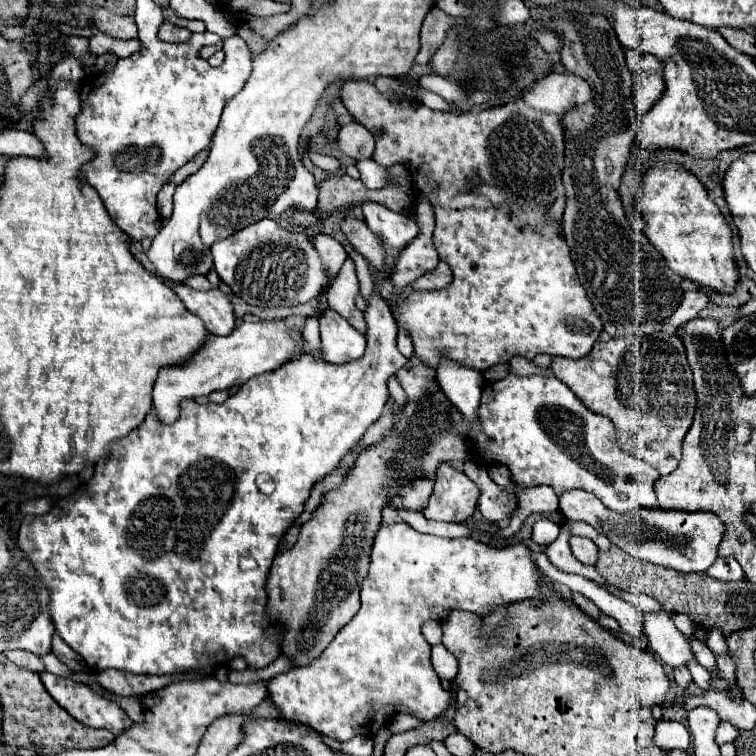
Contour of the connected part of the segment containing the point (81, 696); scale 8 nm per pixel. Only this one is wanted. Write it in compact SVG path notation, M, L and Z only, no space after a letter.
M41 673L41 679L49 695L83 725L107 729L113 735L123 733L123 729L131 725L131 719L117 707L117 703L93 693L87 685L51 673Z

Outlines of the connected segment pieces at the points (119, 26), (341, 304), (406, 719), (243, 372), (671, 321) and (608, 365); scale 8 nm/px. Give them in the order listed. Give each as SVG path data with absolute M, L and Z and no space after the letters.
M95 7L95 27L115 39L137 39L133 17L119 17L103 7Z
M347 259L333 281L333 285L327 291L329 307L335 309L339 315L343 315L357 331L365 331L365 319L363 313L355 307L355 297L359 295L359 281L355 275L355 263L353 259Z
M398 714L391 722L388 723L387 729L392 734L397 734L419 727L419 725L422 725L423 723L424 721L421 721L411 715Z
M283 321L239 323L227 337L209 335L191 359L179 365L161 367L152 391L153 409L157 413L157 419L161 423L175 423L175 419L179 419L183 399L207 397L213 391L243 385L247 379L255 375L275 371L299 349L301 337L295 331L287 331Z
M687 291L679 303L679 307L675 309L675 313L667 319L663 319L659 325L671 325L675 329L679 329L683 323L695 319L699 315L699 311L709 303L709 297L703 291Z
M659 331L651 335L627 335L623 339L615 337L605 343L599 341L587 357L577 361L555 357L551 369L591 411L607 415L615 423L619 445L625 451L653 463L661 475L677 469L677 443L683 443L697 403L693 375L679 335Z

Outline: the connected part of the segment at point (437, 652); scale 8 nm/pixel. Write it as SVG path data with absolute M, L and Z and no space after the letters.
M433 645L431 653L431 663L441 679L455 679L457 675L457 659L451 651L447 651L445 645Z

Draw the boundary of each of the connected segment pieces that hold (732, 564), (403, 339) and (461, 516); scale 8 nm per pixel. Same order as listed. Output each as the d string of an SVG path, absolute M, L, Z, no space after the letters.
M721 557L715 561L715 565L711 565L707 569L707 575L721 579L721 581L739 581L739 579L743 579L743 569L735 559L723 559Z
M399 329L399 333L397 333L397 347L399 347L399 351L405 355L405 357L411 357L413 355L413 343L411 343L411 335L409 335L409 331L407 329Z
M441 463L437 467L435 487L423 515L429 521L465 521L477 509L479 489L459 469Z

